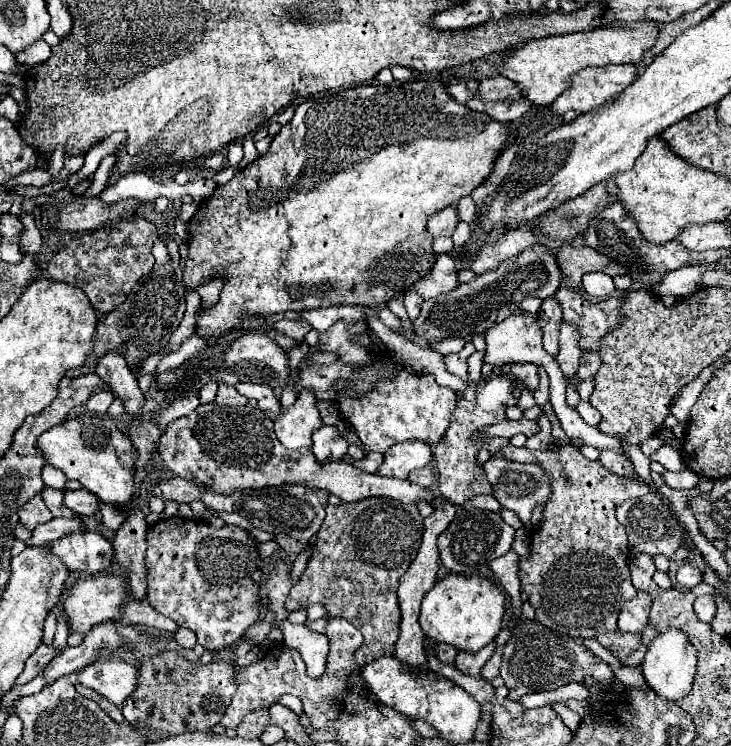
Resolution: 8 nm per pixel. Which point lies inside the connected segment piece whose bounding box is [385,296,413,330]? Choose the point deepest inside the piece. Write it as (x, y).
(395, 305)

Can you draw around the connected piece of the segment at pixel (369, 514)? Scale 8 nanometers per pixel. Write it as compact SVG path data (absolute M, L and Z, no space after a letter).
M383 496L353 504L329 504L327 516L315 534L315 552L299 582L293 584L285 608L295 612L309 604L323 604L329 618L343 616L349 620L363 634L363 644L355 652L355 662L361 666L369 660L391 656L401 620L397 586L417 556L421 536L423 518L415 504L403 504Z

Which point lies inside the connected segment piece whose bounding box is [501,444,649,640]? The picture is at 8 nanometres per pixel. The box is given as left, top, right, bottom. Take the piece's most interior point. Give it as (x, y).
(577, 578)

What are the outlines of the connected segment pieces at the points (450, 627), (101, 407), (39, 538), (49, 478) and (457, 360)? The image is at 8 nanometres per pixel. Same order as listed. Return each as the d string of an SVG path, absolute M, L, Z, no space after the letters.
M451 574L439 580L423 598L421 602L421 616L419 624L427 638L433 642L451 644L457 650L479 652L485 644L497 638L501 630L505 614L505 596L503 592L487 578L471 576L465 578L461 574Z
M99 390L99 392L93 392L93 394L89 396L89 400L85 402L85 406L87 406L89 412L105 414L107 408L109 408L109 404L111 404L113 400L115 400L115 398L113 398L113 394L111 394L109 390Z
M53 518L51 522L39 524L33 530L33 538L29 542L29 546L43 546L47 542L53 542L65 534L73 534L73 532L83 532L87 530L87 524L79 518Z
M45 464L43 466L43 482L45 482L45 486L49 486L49 488L63 488L65 486L65 482L67 482L67 478L63 476L63 472L59 470L59 468L53 468L53 466L49 466L49 464Z
M471 342L465 344L465 348L459 352L459 354L449 354L445 356L445 366L447 370L451 370L453 374L457 374L459 378L463 380L469 380L467 378L467 358L475 352L475 346Z

